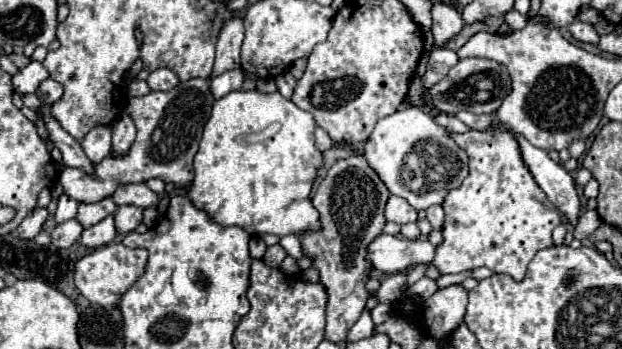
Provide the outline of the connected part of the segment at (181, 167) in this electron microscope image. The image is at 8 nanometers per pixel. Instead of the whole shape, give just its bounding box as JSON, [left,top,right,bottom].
[58,78,214,202]

